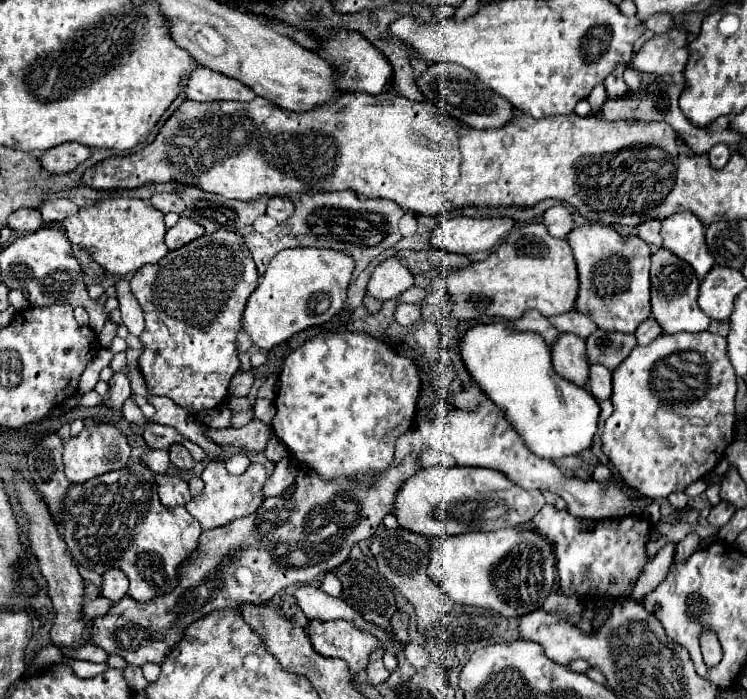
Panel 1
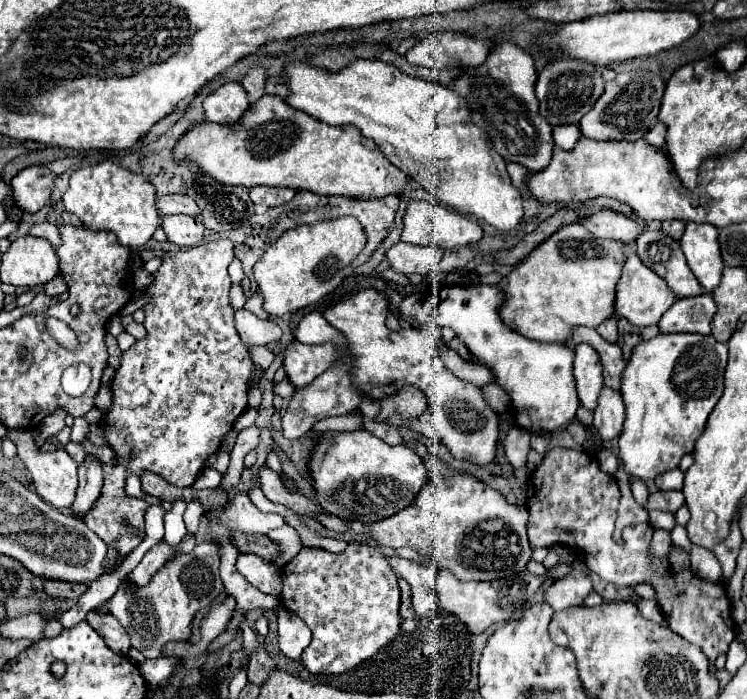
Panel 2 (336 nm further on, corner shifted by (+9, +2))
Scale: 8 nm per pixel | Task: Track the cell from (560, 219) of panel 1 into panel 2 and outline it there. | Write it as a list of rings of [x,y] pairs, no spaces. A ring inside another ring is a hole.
[[[617,211],[591,213],[589,217],[581,219],[581,225],[585,225],[597,239],[615,239],[625,243],[635,241],[647,227],[645,223],[625,217]]]

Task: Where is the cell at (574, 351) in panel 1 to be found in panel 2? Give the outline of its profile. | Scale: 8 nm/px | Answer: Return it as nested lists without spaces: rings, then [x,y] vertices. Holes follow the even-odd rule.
[[[587,343],[575,347],[575,365],[573,365],[579,401],[585,409],[593,411],[597,407],[597,397],[603,389],[603,365],[599,353]]]

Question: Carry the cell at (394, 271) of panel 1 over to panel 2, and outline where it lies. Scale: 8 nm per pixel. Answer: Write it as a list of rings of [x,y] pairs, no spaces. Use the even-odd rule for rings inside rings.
[[[399,241],[387,251],[391,267],[403,275],[411,273],[431,273],[443,259],[443,249],[435,247],[417,247],[411,243]]]

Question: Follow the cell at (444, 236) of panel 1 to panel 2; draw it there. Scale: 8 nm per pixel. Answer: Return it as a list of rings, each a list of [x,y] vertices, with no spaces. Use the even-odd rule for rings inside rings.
[[[411,199],[407,205],[407,211],[405,211],[405,217],[403,217],[401,239],[405,243],[413,243],[413,245],[431,245],[431,247],[439,247],[439,249],[453,249],[453,247],[477,243],[481,235],[483,235],[483,229],[471,217],[465,217],[441,203]]]

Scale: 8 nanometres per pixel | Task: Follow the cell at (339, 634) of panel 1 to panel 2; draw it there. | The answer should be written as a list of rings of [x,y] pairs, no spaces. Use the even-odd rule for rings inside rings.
[[[349,543],[345,551],[331,553],[325,549],[303,547],[283,569],[281,569],[281,603],[285,609],[297,613],[313,633],[311,643],[305,647],[301,661],[309,673],[325,673],[339,675],[345,673],[365,659],[379,653],[379,649],[391,641],[401,629],[401,591],[397,585],[397,575],[391,569],[387,557],[367,543]]]

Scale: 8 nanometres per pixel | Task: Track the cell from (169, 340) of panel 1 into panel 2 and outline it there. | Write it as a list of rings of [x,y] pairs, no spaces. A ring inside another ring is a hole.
[[[217,239],[187,251],[163,255],[163,265],[155,273],[155,283],[147,289],[153,295],[153,301],[145,305],[143,325],[147,337],[135,341],[135,345],[123,353],[121,365],[115,371],[111,383],[113,403],[99,427],[107,445],[115,453],[117,465],[103,463],[103,489],[91,511],[85,515],[85,523],[107,545],[115,545],[121,555],[129,555],[145,539],[145,511],[149,509],[149,503],[125,493],[127,473],[131,471],[141,477],[143,471],[151,471],[175,487],[191,487],[207,457],[221,447],[223,437],[247,407],[247,383],[253,371],[253,361],[245,343],[237,335],[233,323],[235,311],[229,305],[231,279],[227,267],[233,259],[235,255],[229,239]]]

